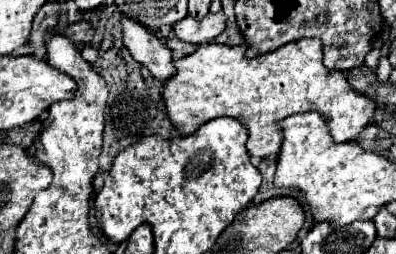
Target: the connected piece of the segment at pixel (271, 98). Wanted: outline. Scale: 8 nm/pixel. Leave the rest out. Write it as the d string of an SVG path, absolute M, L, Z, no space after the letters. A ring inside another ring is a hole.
M299 39L295 43L287 43L271 53L257 55L253 59L245 57L245 47L247 45L237 45L237 47L227 47L227 45L217 45L217 43L203 43L197 47L195 53L185 55L175 61L177 73L163 81L163 101L167 115L181 135L191 135L199 125L217 119L217 117L235 117L249 129L249 139L247 139L247 151L249 155L257 157L269 157L277 155L281 147L281 131L277 129L275 121L285 119L295 113L303 111L317 111L329 127L329 133L335 143L345 143L353 141L367 123L371 123L371 115L375 109L375 103L367 99L365 95L359 95L353 91L341 71L335 69L325 69L323 65L323 47L319 39Z

